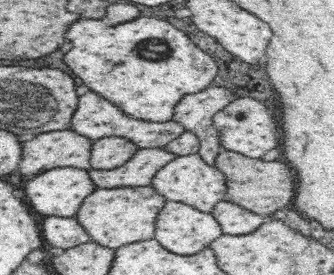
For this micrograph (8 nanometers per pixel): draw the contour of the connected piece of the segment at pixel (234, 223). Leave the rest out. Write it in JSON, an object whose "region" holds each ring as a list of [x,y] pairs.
{"region":[[[220,201],[213,208],[212,214],[227,235],[242,236],[253,233],[267,218],[257,215],[240,205],[227,201]]]}

